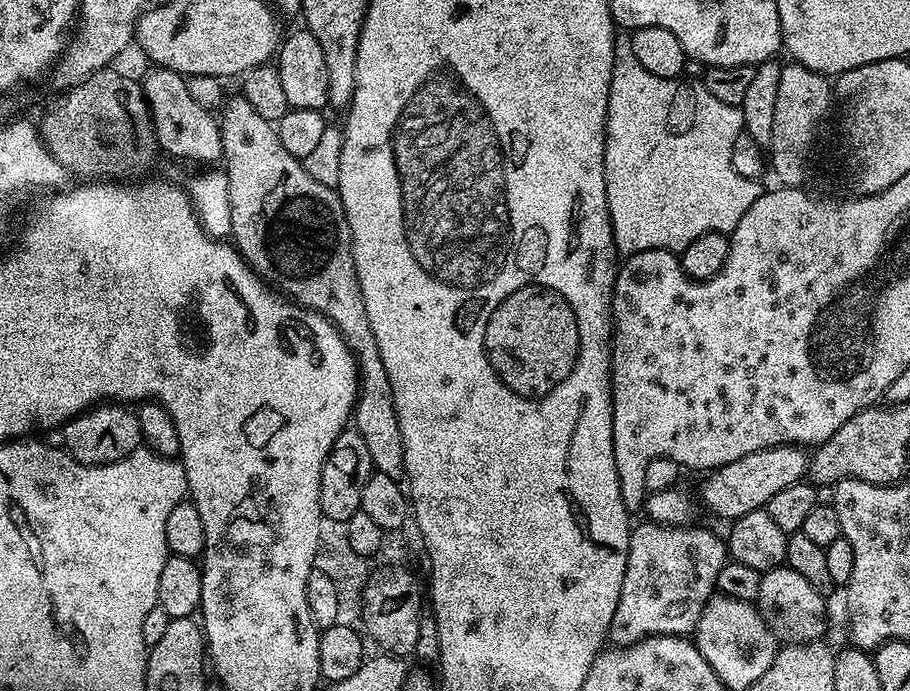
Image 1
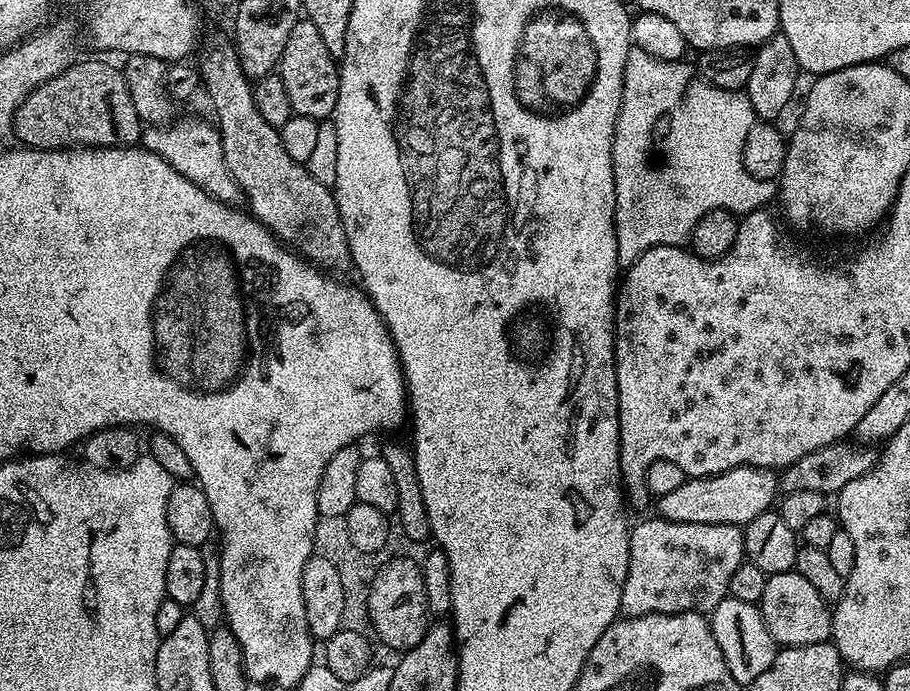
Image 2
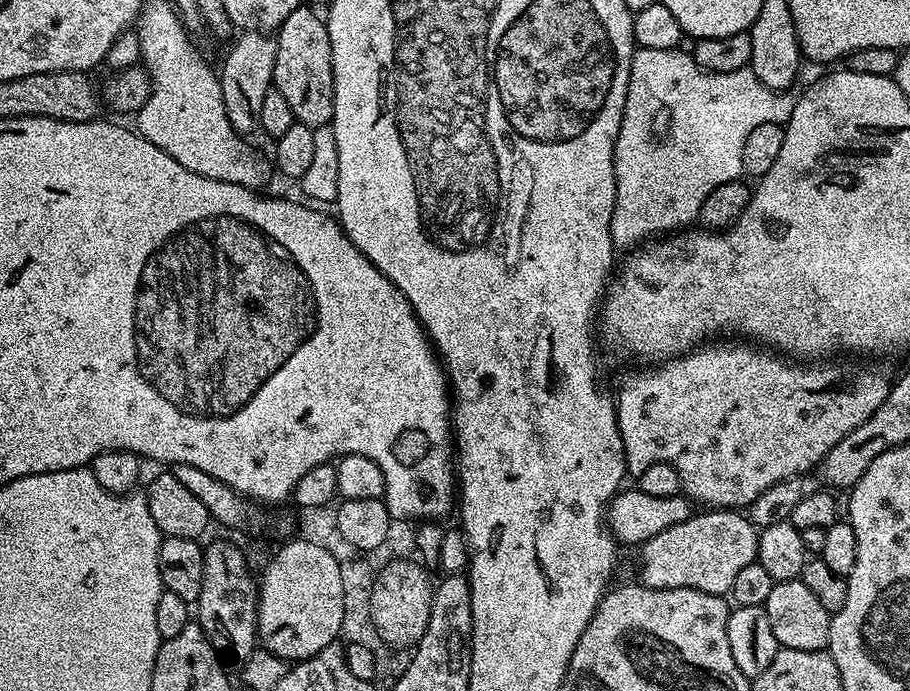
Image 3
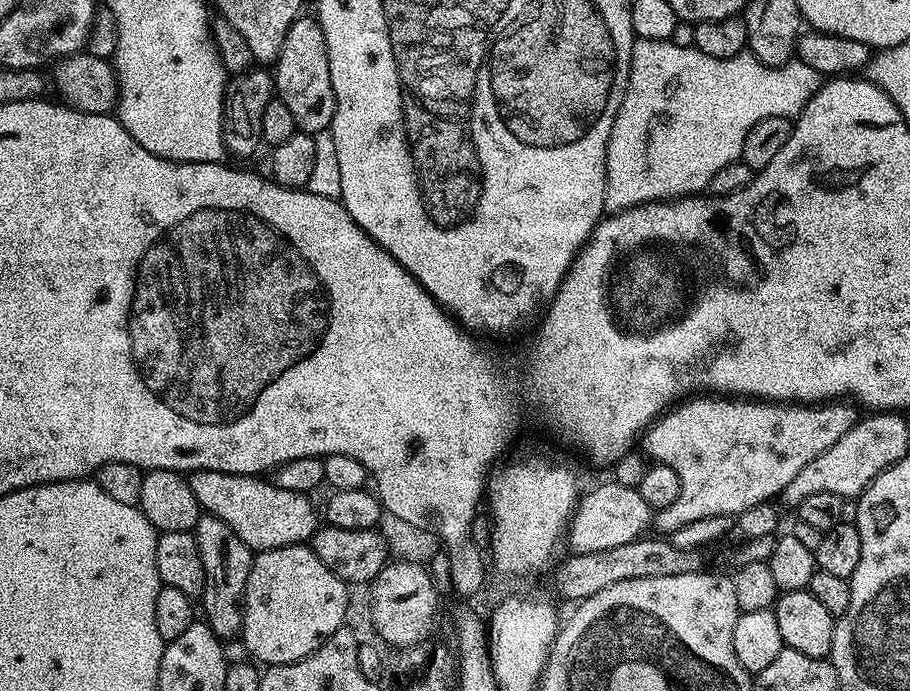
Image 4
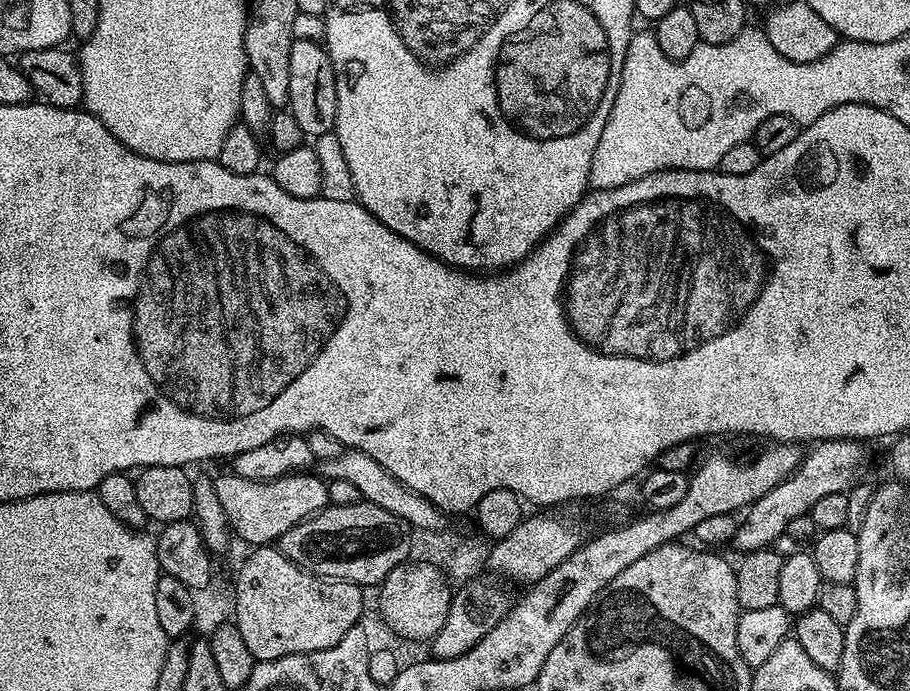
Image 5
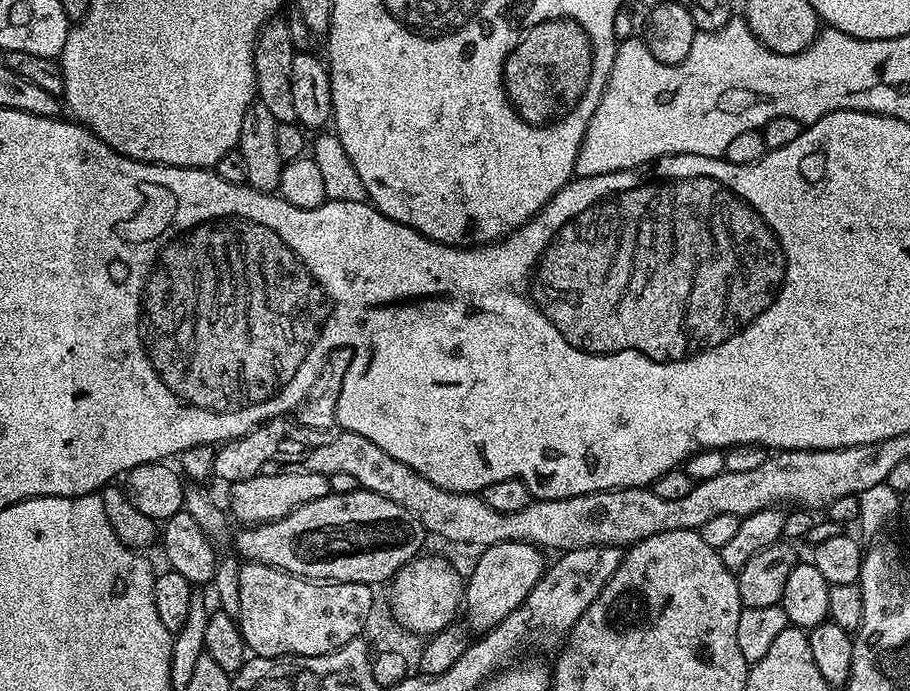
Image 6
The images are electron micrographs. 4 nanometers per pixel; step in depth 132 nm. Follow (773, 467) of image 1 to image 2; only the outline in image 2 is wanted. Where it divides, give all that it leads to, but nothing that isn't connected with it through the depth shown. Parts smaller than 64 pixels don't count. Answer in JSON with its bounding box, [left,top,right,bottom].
[658,464,778,524]

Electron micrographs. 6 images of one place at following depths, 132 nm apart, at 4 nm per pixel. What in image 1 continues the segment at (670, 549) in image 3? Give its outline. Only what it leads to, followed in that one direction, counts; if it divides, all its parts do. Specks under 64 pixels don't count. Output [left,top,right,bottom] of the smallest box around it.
[608,523,726,646]

